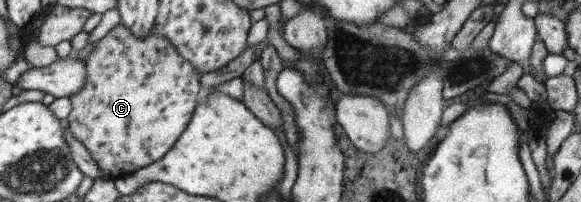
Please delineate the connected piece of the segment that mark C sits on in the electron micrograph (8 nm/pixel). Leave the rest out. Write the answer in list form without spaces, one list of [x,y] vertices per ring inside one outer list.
[[[119,22],[104,38],[96,42],[93,52],[87,56],[86,80],[77,94],[67,96],[71,111],[65,119],[72,137],[77,139],[99,165],[103,179],[132,173],[159,160],[177,140],[188,125],[203,91],[199,86],[201,73],[197,73],[164,40],[151,30],[150,36],[136,40]]]

